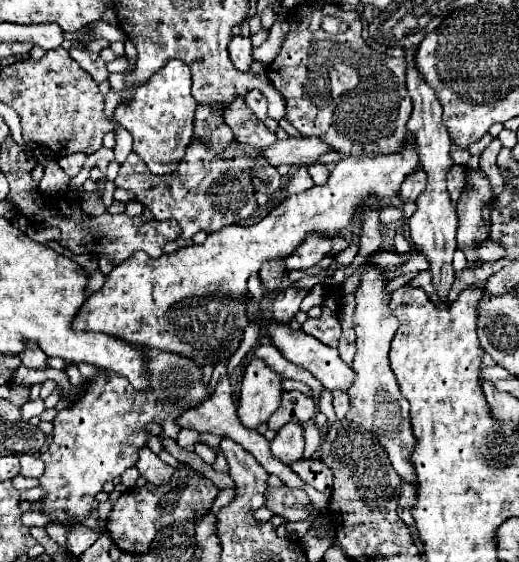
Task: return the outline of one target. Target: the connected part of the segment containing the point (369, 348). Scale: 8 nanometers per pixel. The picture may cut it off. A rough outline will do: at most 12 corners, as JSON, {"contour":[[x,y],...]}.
{"contour":[[375,262],[355,292],[347,420],[415,482],[409,404],[389,366],[399,328]]}

